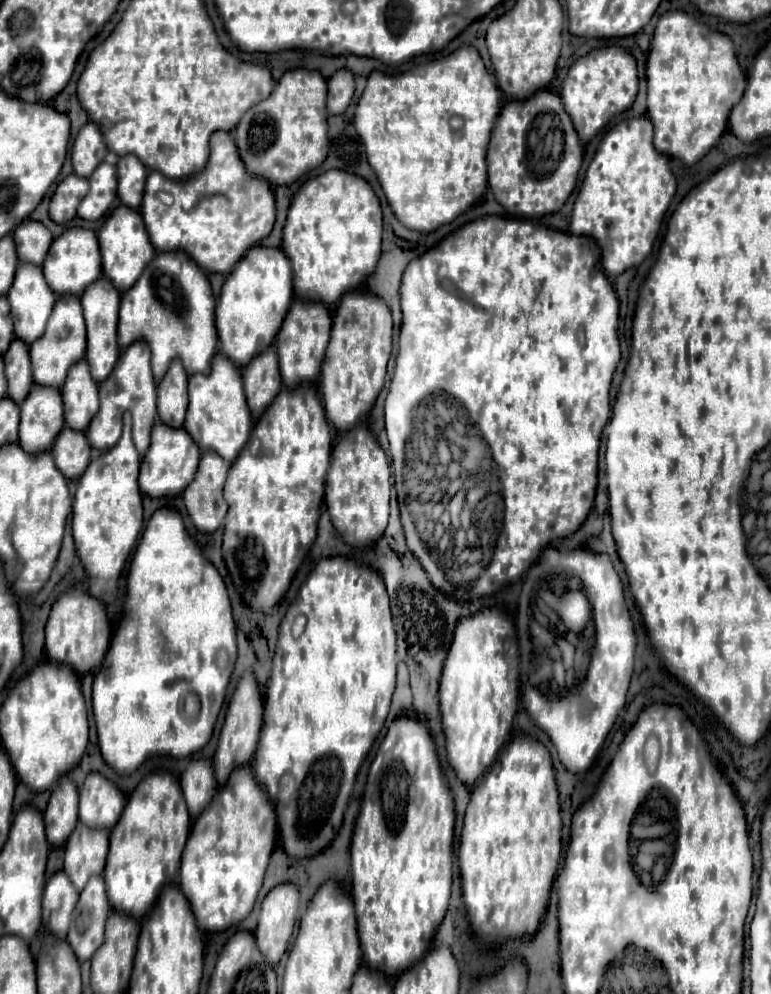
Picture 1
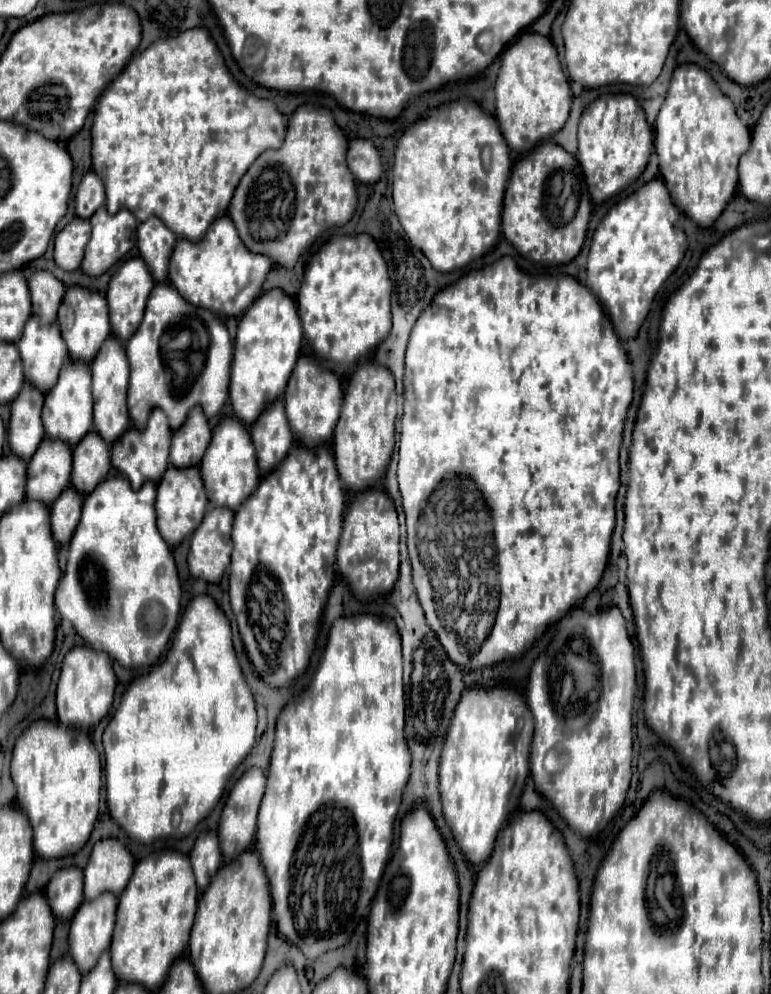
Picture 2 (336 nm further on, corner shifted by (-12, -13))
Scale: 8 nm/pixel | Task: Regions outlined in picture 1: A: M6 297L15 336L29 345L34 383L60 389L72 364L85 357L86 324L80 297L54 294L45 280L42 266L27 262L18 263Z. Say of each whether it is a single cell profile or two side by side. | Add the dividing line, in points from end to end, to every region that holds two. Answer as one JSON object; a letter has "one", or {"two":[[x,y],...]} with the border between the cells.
{"A":{"two":[[58,295],[48,316],[44,332],[29,345]]}}

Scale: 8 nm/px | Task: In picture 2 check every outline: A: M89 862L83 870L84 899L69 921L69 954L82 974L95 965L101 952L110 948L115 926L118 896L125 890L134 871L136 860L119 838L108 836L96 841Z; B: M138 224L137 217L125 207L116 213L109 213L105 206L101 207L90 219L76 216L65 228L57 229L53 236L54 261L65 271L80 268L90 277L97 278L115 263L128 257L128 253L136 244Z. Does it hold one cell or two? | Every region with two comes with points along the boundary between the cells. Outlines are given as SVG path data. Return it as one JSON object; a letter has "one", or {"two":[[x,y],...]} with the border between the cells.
{"A":{"two":[[117,896],[106,892],[90,900],[84,898]]},"B":{"two":[[90,219],[91,229],[88,241],[83,249],[80,267]]}}

